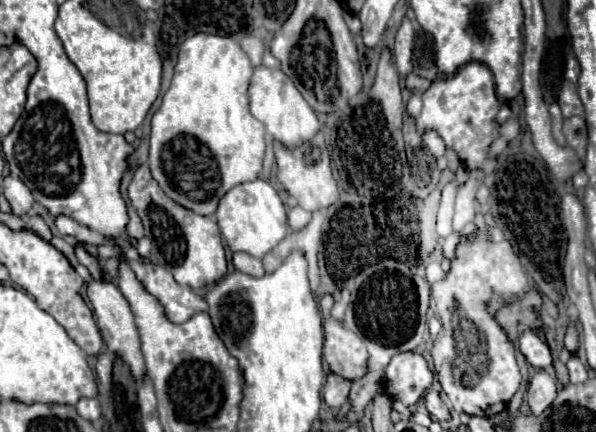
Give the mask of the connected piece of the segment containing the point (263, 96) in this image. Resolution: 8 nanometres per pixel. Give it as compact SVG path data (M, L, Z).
M257 67L251 79L249 87L249 99L251 99L251 113L255 119L259 119L267 133L279 141L287 149L295 149L295 145L303 145L303 141L309 141L319 133L319 119L313 113L313 109L307 105L307 101L301 97L293 81L281 71L281 69L269 69L269 67Z

